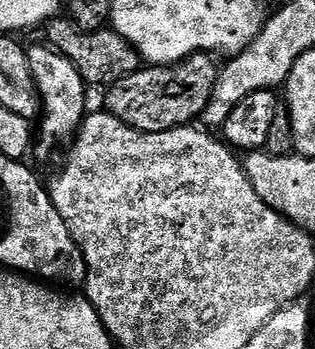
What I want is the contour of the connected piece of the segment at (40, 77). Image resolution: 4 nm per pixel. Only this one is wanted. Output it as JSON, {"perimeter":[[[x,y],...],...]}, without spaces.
{"perimeter":[[[40,43],[30,46],[27,49],[27,58],[41,98],[41,116],[37,121],[37,149],[43,153],[51,153],[58,145],[66,146],[83,124],[84,116],[89,109],[86,97],[89,89],[71,60],[50,45]]]}

